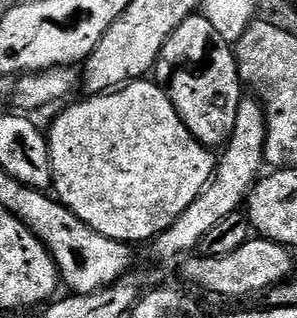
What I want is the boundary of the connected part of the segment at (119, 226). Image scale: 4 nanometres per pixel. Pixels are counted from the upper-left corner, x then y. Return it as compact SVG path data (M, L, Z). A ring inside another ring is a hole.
M152 79L132 80L129 84L122 84L120 88L114 91L93 94L85 99L89 100L81 100L78 104L63 109L54 118L53 125L47 128L51 170L53 171L52 191L55 193L56 199L60 200L62 204L66 204L83 222L87 222L87 226L91 226L91 230L95 230L112 240L121 240L130 246L137 246L140 240L152 241L153 237L158 236L164 228L169 228L171 222L175 222L175 218L179 218L179 214L183 214L183 210L187 210L187 206L191 206L191 202L195 202L195 198L199 198L203 186L207 186L207 182L213 176L214 153L199 143L191 134L191 130L187 130L187 126L179 118L175 106L171 106L171 98L167 98L167 94L162 90L161 85Z

